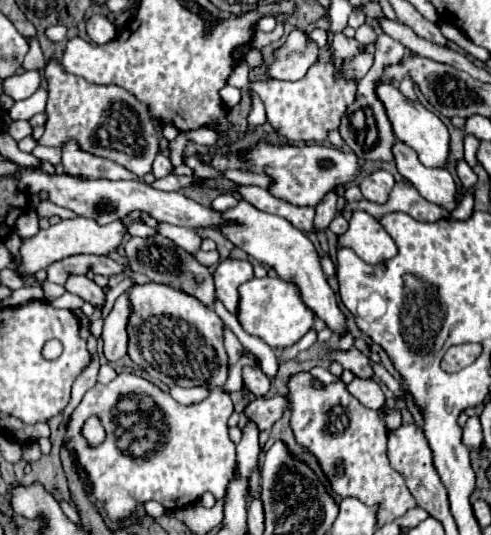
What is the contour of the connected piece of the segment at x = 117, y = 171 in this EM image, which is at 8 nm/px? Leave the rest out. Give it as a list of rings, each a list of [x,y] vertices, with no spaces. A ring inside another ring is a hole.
[[[68,142],[62,148],[62,168],[70,176],[82,176],[86,180],[98,180],[98,178],[130,180],[130,178],[136,178],[132,172],[128,172],[120,164],[80,150],[76,142]]]

